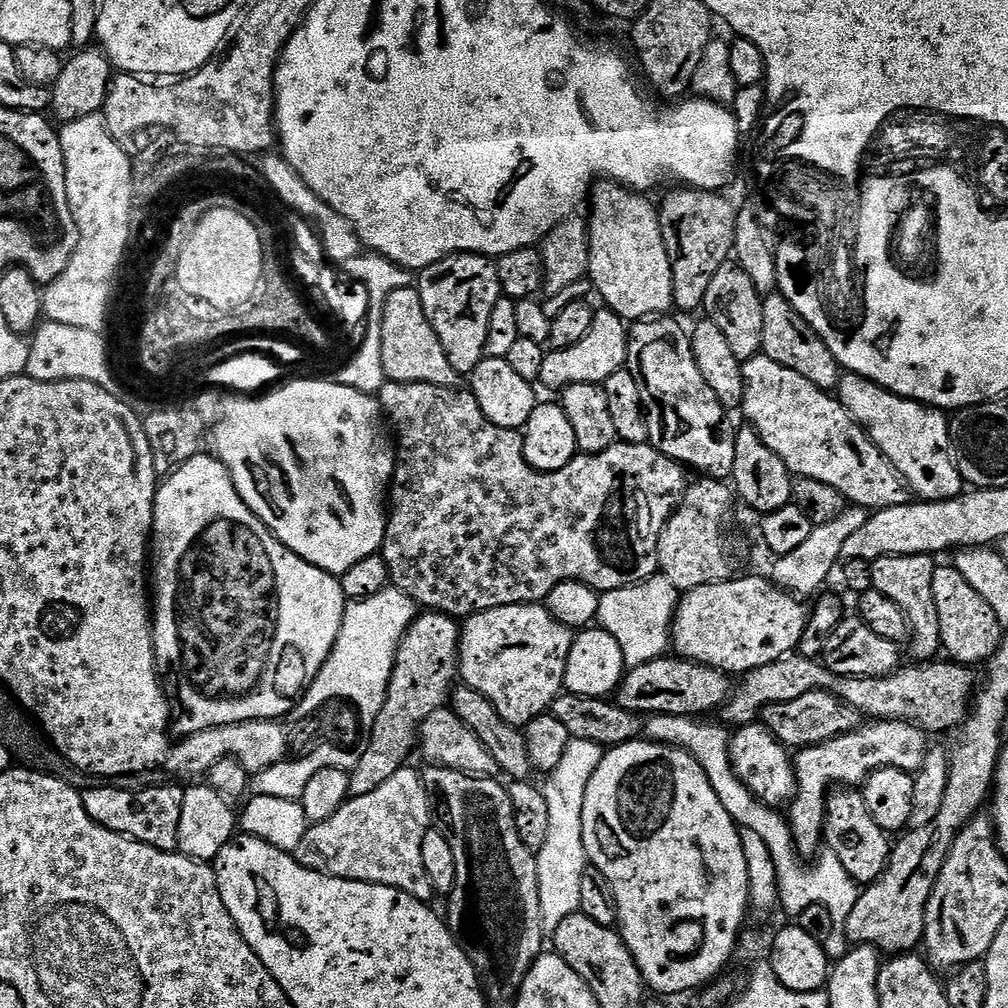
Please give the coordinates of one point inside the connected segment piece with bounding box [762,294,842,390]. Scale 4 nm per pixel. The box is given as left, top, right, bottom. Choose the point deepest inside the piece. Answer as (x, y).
(787, 338)

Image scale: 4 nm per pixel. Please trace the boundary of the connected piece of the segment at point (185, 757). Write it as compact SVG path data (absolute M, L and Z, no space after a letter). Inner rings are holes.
M247 720L246 722L227 724L226 726L214 726L201 732L195 732L194 734L183 737L179 741L181 744L173 743L171 745L166 761L167 771L169 773L172 771L176 776L196 776L192 778L200 778L207 774L218 761L231 758L237 760L250 774L261 772L270 766L280 763L281 760L289 755L288 736L284 733L282 725L283 723L274 720Z

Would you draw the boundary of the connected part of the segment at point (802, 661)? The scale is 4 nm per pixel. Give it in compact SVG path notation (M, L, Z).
M789 654L766 666L758 666L753 672L743 673L740 685L735 685L727 704L722 709L723 723L728 726L743 726L757 723L760 712L771 704L794 702L802 694L833 692L846 702L861 717L873 720L905 720L917 724L925 733L951 733L968 715L974 699L971 667L955 662L920 662L917 668L901 666L889 676L866 678L865 676L839 676L819 659L811 660L799 654Z

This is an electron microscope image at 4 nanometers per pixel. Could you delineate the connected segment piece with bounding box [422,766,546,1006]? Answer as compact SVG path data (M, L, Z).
M428 766L425 769L422 775L435 827L439 828L446 842L450 842L450 850L454 850L454 866L458 866L452 894L447 901L448 929L476 967L480 987L483 988L484 998L489 1005L511 1005L520 993L522 982L531 970L533 962L545 947L543 944L546 933L542 926L538 898L536 857L526 846L526 842L518 838L518 826L514 826L514 806L510 806L508 789L503 783L499 784L499 779L474 776L439 766Z

